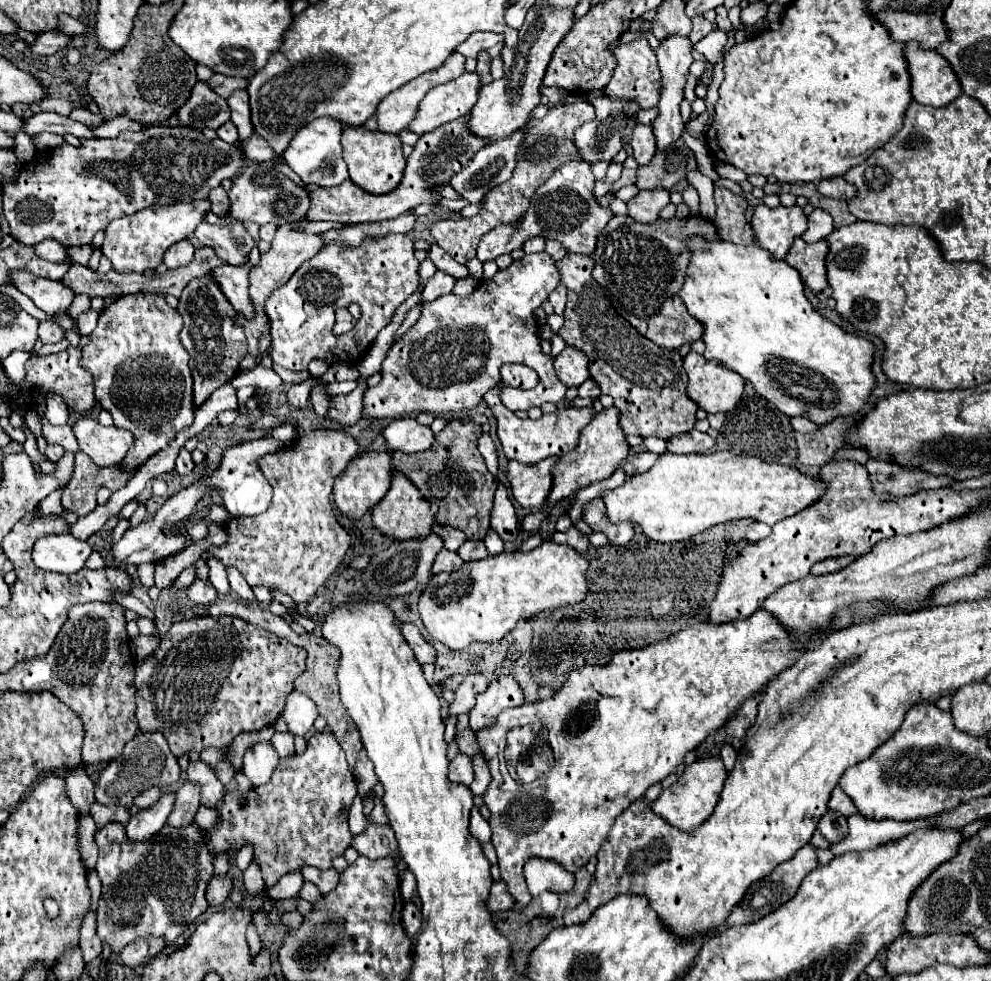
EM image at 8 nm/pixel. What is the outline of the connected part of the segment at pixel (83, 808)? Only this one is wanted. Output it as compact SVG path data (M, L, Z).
M85 767L68 769L65 776L67 797L73 803L73 807L77 807L77 811L81 815L87 815L91 805L95 803L94 782L87 774Z

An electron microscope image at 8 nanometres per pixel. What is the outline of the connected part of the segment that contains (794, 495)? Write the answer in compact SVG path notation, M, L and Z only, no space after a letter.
M731 451L711 455L663 453L647 473L627 477L621 487L603 491L601 499L611 523L631 521L637 523L647 537L671 543L691 539L709 527L743 517L775 525L811 503L805 485L815 485L815 499L823 495L821 481L803 475L795 467L741 457Z

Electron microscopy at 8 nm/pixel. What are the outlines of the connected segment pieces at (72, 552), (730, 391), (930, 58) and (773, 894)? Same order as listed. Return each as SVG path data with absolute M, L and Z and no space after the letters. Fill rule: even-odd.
M49 535L35 543L33 559L37 567L55 573L77 573L85 567L93 549L73 535Z
M689 351L683 359L689 377L689 397L707 413L731 411L743 395L743 379L717 361L707 361L703 355Z
M907 43L905 57L913 73L913 99L923 105L943 107L957 99L963 89L951 63L935 49L923 49L921 43Z
M809 843L809 845L801 847L789 861L781 863L771 875L767 875L767 877L755 881L755 883L747 889L745 897L743 897L743 899L733 907L733 911L729 913L729 917L727 917L727 921L725 921L727 927L739 925L739 923L753 923L753 921L759 921L759 919L763 919L765 915L769 915L775 907L781 907L783 903L787 903L787 901L797 893L797 887L801 885L803 877L805 877L809 871L813 871L815 867L817 867L817 855L815 855L815 847Z

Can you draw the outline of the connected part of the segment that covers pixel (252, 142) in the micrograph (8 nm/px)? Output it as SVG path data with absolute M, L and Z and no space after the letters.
M251 135L249 139L245 139L243 149L245 149L245 159L249 159L249 161L263 163L263 161L277 161L279 159L279 155L271 149L269 141L263 139L261 135Z

